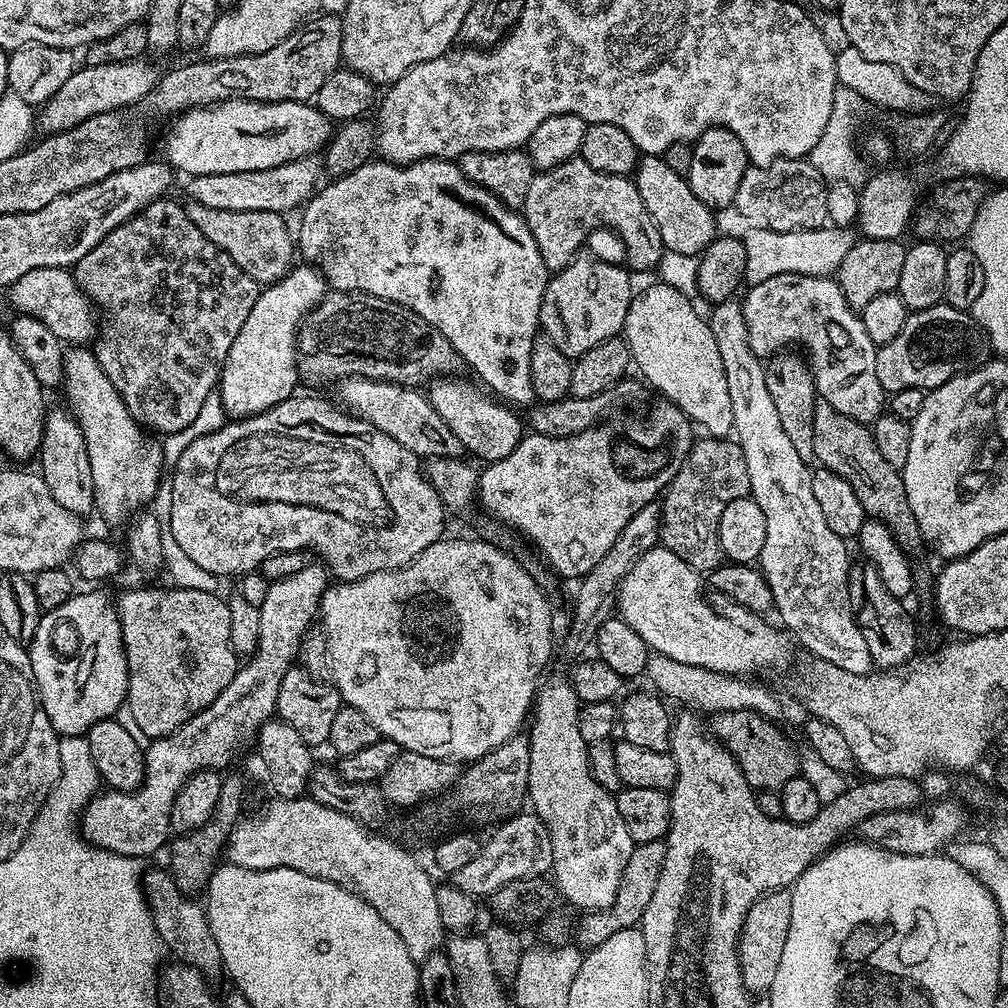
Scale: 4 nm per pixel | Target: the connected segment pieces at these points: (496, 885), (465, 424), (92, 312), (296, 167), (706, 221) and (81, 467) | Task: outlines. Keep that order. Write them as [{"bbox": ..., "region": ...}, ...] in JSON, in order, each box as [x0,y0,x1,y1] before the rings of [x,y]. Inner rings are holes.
[{"bbox":[451,810,552,898],"region":[[[525,810],[521,816],[512,816],[489,840],[483,841],[478,858],[466,866],[462,866],[462,870],[451,873],[451,883],[458,886],[458,890],[466,890],[466,894],[477,898],[491,898],[502,886],[506,886],[506,882],[514,882],[522,878],[534,878],[535,876],[544,878],[552,871],[552,839],[544,825],[536,813],[531,810]]]},{"bbox":[426,376,525,462],"region":[[[442,376],[431,381],[426,388],[428,401],[432,403],[442,422],[446,422],[454,438],[458,438],[465,453],[473,452],[483,462],[506,458],[506,454],[510,454],[510,450],[514,450],[514,446],[518,446],[518,442],[524,439],[525,421],[521,417],[519,420],[507,403],[493,398],[479,383],[471,384],[468,380],[460,379],[464,378]]]},{"bbox":[6,268,98,346],"region":[[[43,268],[22,274],[18,282],[9,284],[6,295],[21,316],[38,318],[68,346],[88,346],[98,336],[98,312],[85,292],[78,286],[75,275],[66,268]]]},{"bbox":[187,154,322,214],"region":[[[315,154],[257,172],[193,176],[187,181],[187,195],[202,206],[210,206],[214,210],[266,210],[288,214],[291,208],[299,209],[312,199],[321,183],[320,176],[322,160]]]},{"bbox":[634,155,718,257],"region":[[[645,155],[637,163],[634,179],[638,194],[642,194],[642,202],[646,202],[646,210],[650,210],[650,218],[654,218],[654,222],[658,226],[658,234],[662,234],[662,242],[667,251],[699,257],[700,253],[704,251],[704,247],[711,240],[716,239],[718,229],[716,229],[716,220],[712,217],[715,216],[713,209],[707,208],[694,194],[694,190],[690,190],[687,179],[674,174],[674,170],[670,170],[670,166],[666,166],[666,162],[660,156]]]},{"bbox":[38,408,96,518],"region":[[[56,408],[44,417],[44,433],[38,453],[38,471],[46,482],[46,490],[58,502],[58,506],[70,510],[70,514],[81,518],[93,515],[96,507],[94,498],[94,478],[90,474],[90,454],[86,452],[84,431],[80,429],[80,421],[71,411]]]}]

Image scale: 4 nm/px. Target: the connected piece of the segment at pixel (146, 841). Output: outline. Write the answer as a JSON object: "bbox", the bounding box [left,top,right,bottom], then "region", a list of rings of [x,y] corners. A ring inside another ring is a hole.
{"bbox":[82,562,330,858],"region":[[[310,562],[306,570],[298,570],[298,574],[290,574],[290,578],[271,581],[266,598],[260,607],[260,625],[262,631],[258,634],[256,653],[247,657],[237,667],[234,678],[230,678],[230,686],[206,706],[190,722],[178,726],[165,736],[159,736],[151,741],[144,749],[144,781],[133,792],[118,792],[104,790],[95,795],[90,803],[84,807],[82,813],[82,836],[95,848],[101,848],[114,854],[145,858],[152,856],[160,847],[167,845],[170,840],[170,821],[174,798],[178,798],[178,790],[182,790],[184,783],[194,774],[207,768],[224,770],[224,767],[240,752],[243,744],[252,744],[260,727],[276,716],[278,702],[278,686],[282,686],[282,678],[286,670],[290,670],[297,663],[300,654],[300,643],[313,627],[320,611],[320,600],[330,586],[330,573],[323,563]]]}

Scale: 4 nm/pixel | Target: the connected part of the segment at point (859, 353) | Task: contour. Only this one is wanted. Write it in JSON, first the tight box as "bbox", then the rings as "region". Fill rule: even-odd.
{"bbox":[742,273,886,426],"region":[[[784,273],[777,274],[764,282],[758,282],[747,291],[743,293],[745,296],[744,298],[742,296],[742,305],[749,344],[754,354],[761,358],[771,358],[778,352],[799,346],[806,353],[808,367],[812,370],[819,399],[823,403],[834,406],[838,414],[846,414],[858,422],[871,426],[886,408],[886,394],[878,382],[876,369],[878,345],[870,342],[870,334],[866,334],[866,326],[862,326],[859,311],[848,305],[835,279],[826,276],[800,276],[799,273]]]}

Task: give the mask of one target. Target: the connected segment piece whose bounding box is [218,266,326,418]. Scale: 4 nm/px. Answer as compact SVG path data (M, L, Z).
M311 266L303 267L293 267L281 280L267 285L254 302L250 318L246 318L242 330L238 330L238 338L234 338L234 346L230 346L218 385L225 417L257 416L289 399L297 391L298 326L303 324L312 309L324 301L326 295L324 277Z

